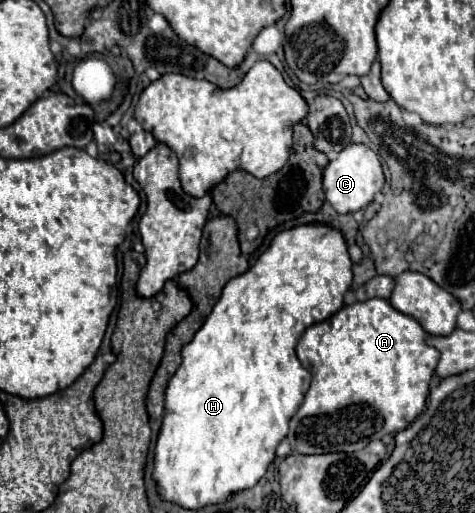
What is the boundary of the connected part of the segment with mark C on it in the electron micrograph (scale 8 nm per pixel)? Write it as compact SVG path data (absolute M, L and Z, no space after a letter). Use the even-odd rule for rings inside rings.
M349 144L343 152L339 152L339 156L333 162L329 162L323 174L325 198L339 214L353 214L357 210L367 208L373 202L375 194L383 188L383 182L385 178L381 162L377 154L365 144Z

